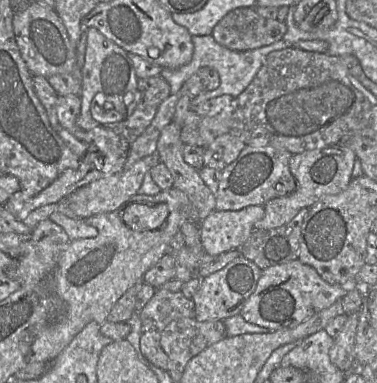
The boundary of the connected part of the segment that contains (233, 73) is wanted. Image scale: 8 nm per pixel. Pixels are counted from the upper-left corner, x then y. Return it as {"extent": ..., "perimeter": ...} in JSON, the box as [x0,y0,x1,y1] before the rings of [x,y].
{"extent":[160,35,288,107],"perimeter":[[[210,35],[192,36],[194,52],[189,63],[177,68],[162,68],[160,75],[167,80],[170,85],[170,93],[177,94],[181,90],[186,80],[202,67],[211,67],[218,71],[220,76],[219,86],[211,91],[201,93],[191,99],[191,107],[205,102],[211,98],[228,94],[234,98],[240,95],[252,82],[265,58],[273,51],[283,50],[288,47],[283,39],[273,44],[247,51],[230,50],[219,43]]]}

